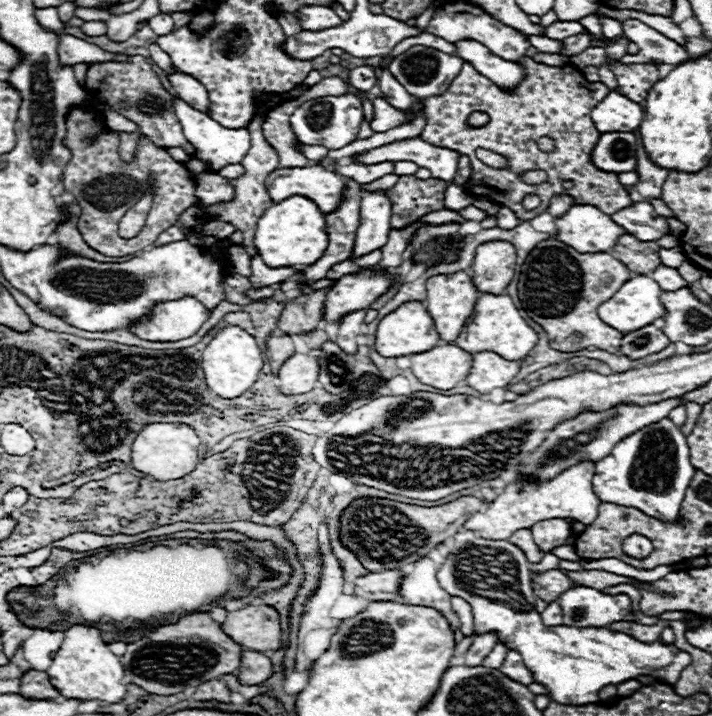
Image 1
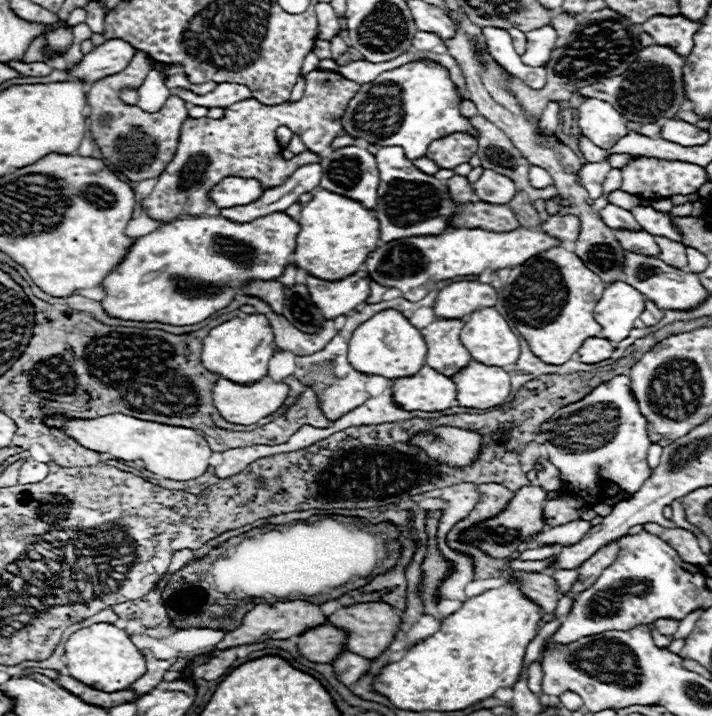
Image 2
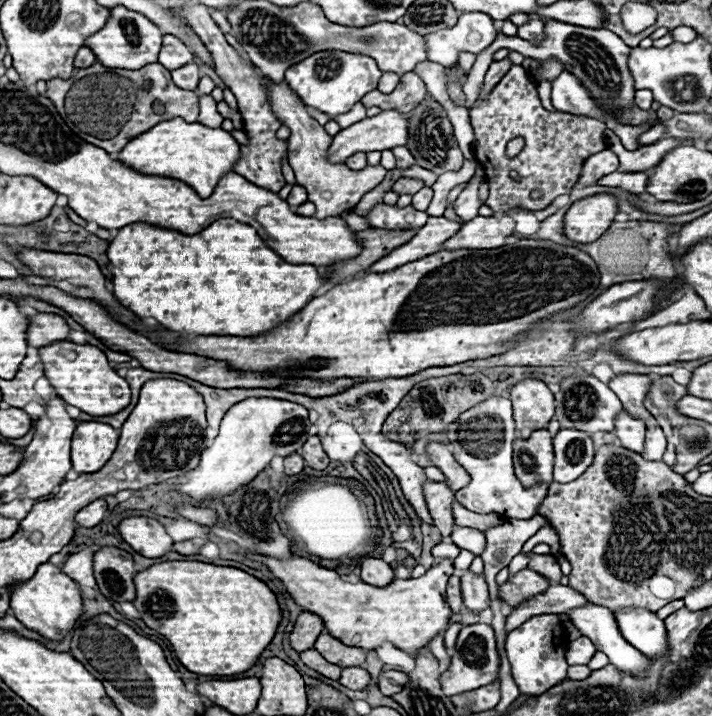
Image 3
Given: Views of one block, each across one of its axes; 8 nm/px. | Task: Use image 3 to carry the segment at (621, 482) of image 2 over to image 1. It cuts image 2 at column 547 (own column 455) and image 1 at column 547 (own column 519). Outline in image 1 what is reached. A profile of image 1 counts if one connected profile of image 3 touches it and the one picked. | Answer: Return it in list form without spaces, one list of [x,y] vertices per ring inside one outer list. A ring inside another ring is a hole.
[[[578,462],[546,482],[536,480],[528,482],[518,476],[504,488],[504,492],[494,502],[488,504],[484,512],[472,514],[470,520],[466,520],[464,528],[474,530],[482,538],[508,540],[512,532],[520,528],[532,528],[536,522],[550,518],[576,518],[582,524],[590,524],[594,522],[600,504],[600,498],[592,490],[594,472],[596,472],[594,462]]]

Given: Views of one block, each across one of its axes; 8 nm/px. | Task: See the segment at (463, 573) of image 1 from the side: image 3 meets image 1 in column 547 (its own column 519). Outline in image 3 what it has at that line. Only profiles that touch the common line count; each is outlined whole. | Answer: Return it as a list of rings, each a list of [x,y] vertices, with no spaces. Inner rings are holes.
[[[538,614],[528,618],[522,626],[514,628],[506,638],[506,654],[512,666],[512,678],[518,684],[522,694],[540,696],[548,688],[556,686],[566,678],[568,662],[566,662],[566,630],[556,614]]]

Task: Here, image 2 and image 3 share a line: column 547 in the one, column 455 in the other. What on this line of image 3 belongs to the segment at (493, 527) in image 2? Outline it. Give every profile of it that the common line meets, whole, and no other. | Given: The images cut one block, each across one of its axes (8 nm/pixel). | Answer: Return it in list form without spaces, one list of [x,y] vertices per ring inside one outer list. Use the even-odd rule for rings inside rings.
[[[428,482],[424,486],[424,496],[428,502],[428,510],[432,514],[434,524],[438,526],[442,536],[450,536],[454,530],[454,516],[452,516],[452,502],[456,500],[456,492],[448,488],[446,482]]]

